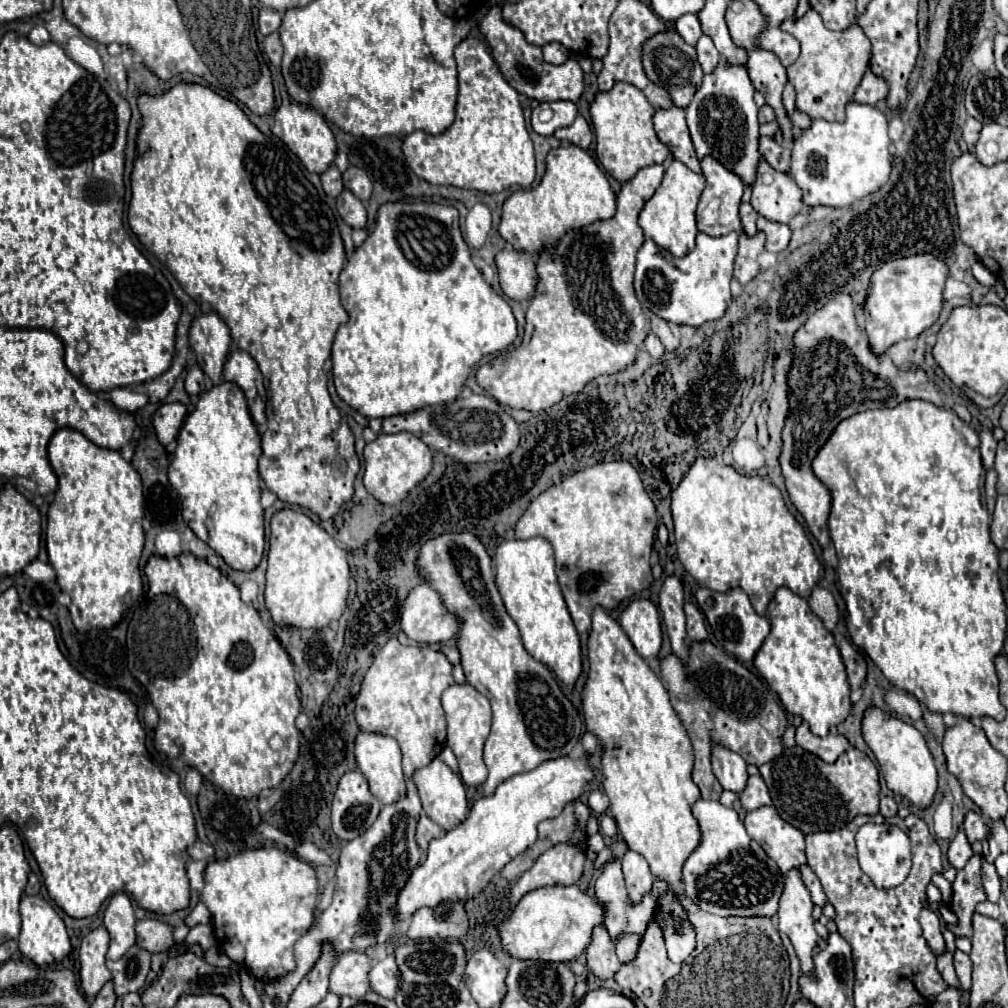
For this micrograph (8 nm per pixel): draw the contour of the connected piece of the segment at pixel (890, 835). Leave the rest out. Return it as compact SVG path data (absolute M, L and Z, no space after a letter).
M863 824L857 832L857 854L861 870L877 888L899 886L911 870L911 840L893 824Z

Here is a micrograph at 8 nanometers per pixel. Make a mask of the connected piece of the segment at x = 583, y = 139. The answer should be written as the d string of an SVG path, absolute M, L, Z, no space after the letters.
M577 116L571 126L559 128L555 132L555 138L567 140L567 142L571 142L571 144L587 150L589 144L591 144L591 140L593 140L593 132L591 132L591 126L587 124L587 120L583 116Z

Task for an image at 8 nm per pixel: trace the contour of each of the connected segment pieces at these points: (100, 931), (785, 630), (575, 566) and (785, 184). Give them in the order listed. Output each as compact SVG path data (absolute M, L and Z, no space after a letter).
M101 926L91 930L81 940L81 988L87 996L95 996L107 980L111 980L111 972L105 966L105 954L109 948L109 932Z
M785 586L775 592L769 602L767 616L771 632L755 654L753 664L767 680L769 688L779 694L783 706L791 714L799 714L809 724L813 734L825 736L831 726L843 722L851 712L849 682L833 634L809 610L807 600L793 594Z
M599 462L591 468L585 468L581 472L575 472L571 476L567 476L561 484L551 486L549 490L545 490L543 494L539 494L535 498L535 502L531 502L531 506L525 510L525 514L519 518L517 526L515 526L515 538L527 540L527 538L535 538L535 536L543 536L551 542L553 550L555 550L555 572L557 572L557 580L565 598L565 604L569 608L569 614L573 618L573 624L577 628L577 632L589 632L591 628L591 612L595 606L603 606L605 610L613 610L619 602L633 598L635 592L647 588L653 580L651 576L651 566L649 566L649 556L651 556L651 546L653 546L653 538L655 538L655 530L657 530L657 512L655 512L655 504L649 498L649 494L643 490L641 478L637 474L637 470L629 464L629 462Z
M763 158L759 160L751 206L775 222L789 222L791 216L809 210L809 206L801 202L801 190L791 180L791 176L779 174L779 170L771 170Z

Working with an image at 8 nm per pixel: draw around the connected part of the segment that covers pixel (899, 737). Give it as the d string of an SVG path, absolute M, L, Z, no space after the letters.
M877 706L865 708L861 730L863 730L865 742L869 744L869 748L873 750L879 762L879 770L883 772L887 786L895 794L909 798L919 808L929 806L937 790L937 768L933 764L933 756L921 732L915 726L899 720L897 716L891 716L889 712Z

